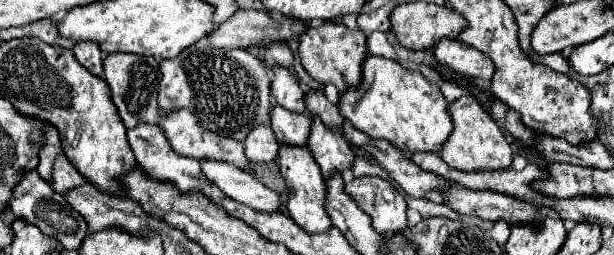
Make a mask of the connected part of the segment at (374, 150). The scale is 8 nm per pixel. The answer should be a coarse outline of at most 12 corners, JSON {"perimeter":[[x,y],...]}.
{"perimeter":[[344,121],[346,137],[372,153],[408,195],[426,199],[454,187],[418,169],[388,141],[370,139]]}

